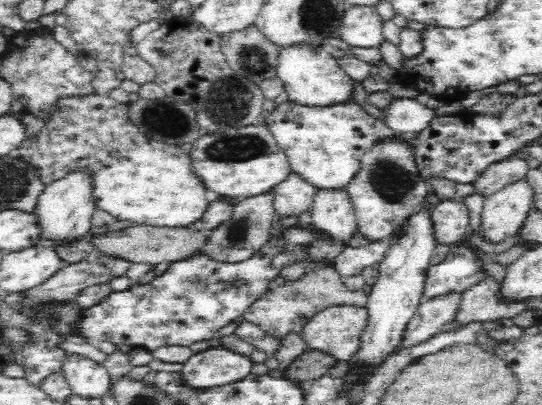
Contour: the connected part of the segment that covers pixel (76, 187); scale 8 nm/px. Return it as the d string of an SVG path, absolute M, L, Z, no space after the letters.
M89 166L71 171L60 179L46 185L37 203L37 216L42 230L42 242L49 240L76 241L90 232L91 218L96 204L93 198L95 191L95 172Z

